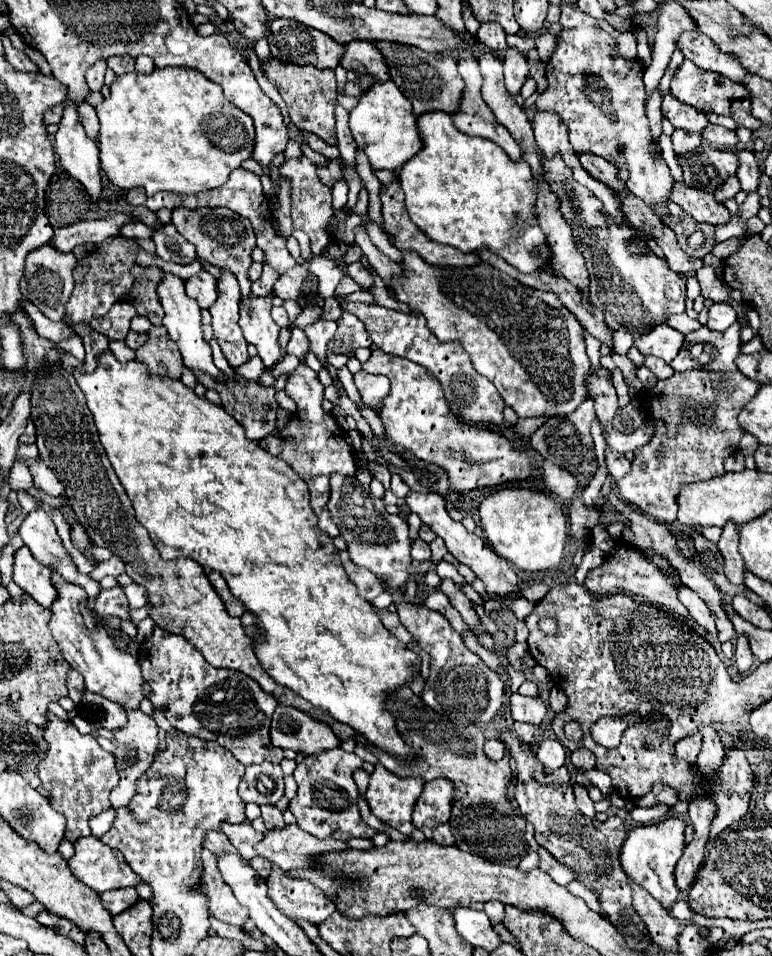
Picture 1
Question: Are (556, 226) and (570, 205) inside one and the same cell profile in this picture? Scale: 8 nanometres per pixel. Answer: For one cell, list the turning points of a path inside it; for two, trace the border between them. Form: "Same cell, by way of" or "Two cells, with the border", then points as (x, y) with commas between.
Two cells, with the border (540, 180), (542, 183), (546, 183), (558, 195), (558, 209), (560, 209), (561, 214), (569, 223), (574, 241), (577, 243), (577, 250), (583, 256)

